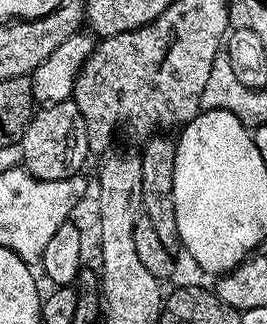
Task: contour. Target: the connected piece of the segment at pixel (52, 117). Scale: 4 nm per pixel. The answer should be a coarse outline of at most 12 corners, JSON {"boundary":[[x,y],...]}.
{"boundary":[[73,100],[40,107],[19,145],[41,181],[78,175],[89,158]]}

